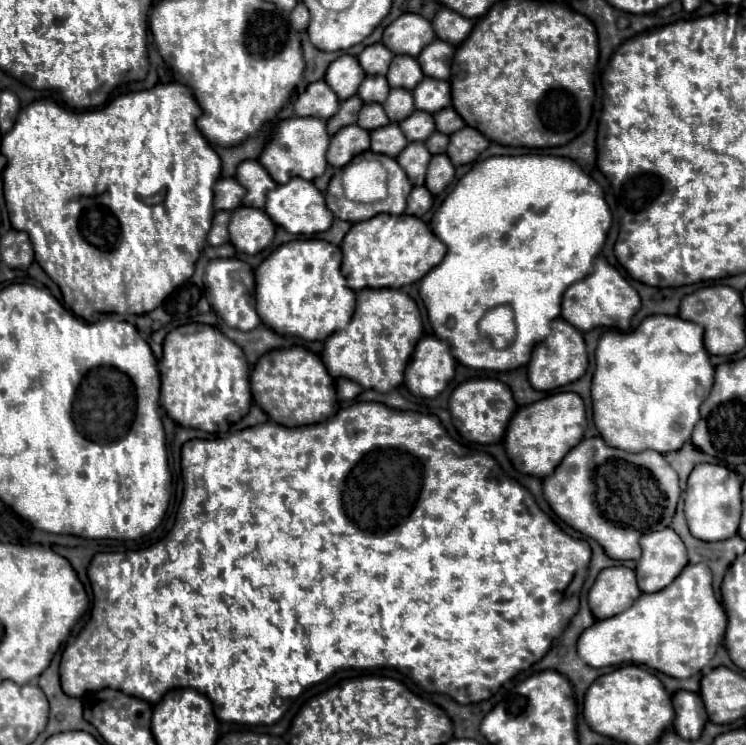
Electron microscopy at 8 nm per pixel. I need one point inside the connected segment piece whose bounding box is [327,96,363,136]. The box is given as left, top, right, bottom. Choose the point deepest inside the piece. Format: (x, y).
(349, 109)

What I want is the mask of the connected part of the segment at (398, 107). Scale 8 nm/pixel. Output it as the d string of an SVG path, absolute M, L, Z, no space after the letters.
M393 88L383 104L387 116L393 120L393 122L401 122L403 118L407 118L413 110L415 110L415 104L413 104L413 96L411 92L407 92L405 88Z

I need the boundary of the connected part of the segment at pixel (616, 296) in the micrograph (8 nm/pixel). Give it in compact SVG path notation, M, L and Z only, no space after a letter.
M597 256L593 262L593 272L565 290L561 302L561 316L581 332L597 326L627 330L631 316L639 310L639 306L641 300L635 288L603 256Z

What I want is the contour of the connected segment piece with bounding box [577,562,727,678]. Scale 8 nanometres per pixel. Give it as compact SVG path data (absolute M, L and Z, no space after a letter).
M705 562L687 564L667 588L653 594L641 594L639 600L619 616L597 620L583 630L577 642L577 654L593 668L633 662L673 678L689 678L705 670L715 656L727 626L727 614L717 602L711 582L711 568Z

